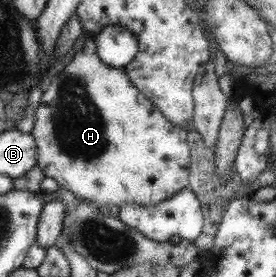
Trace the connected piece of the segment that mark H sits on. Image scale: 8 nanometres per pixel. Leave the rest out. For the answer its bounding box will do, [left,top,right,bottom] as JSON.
[33,37,188,209]

